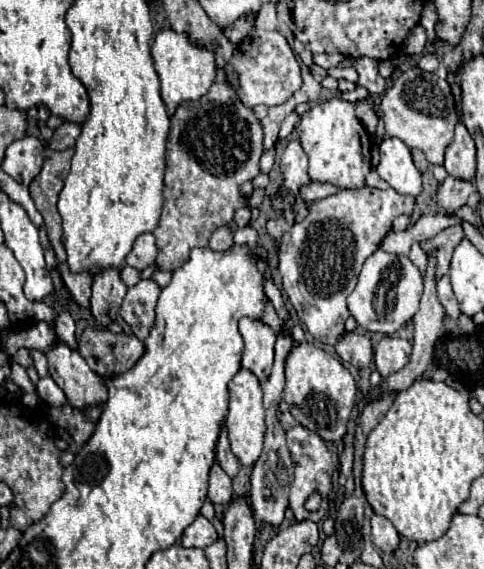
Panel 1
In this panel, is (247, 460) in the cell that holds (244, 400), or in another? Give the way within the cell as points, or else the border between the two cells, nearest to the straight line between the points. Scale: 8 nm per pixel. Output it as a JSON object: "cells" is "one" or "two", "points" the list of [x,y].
{"cells":"one","points":[[243,456]]}

